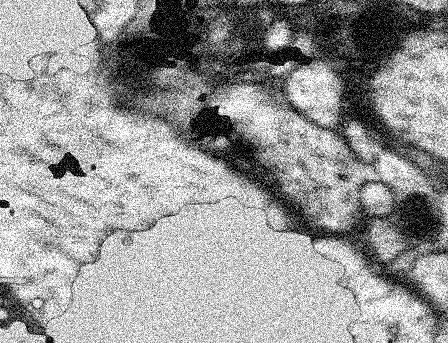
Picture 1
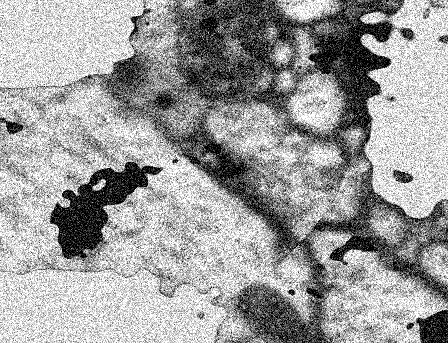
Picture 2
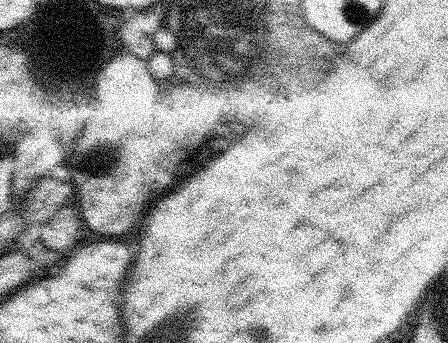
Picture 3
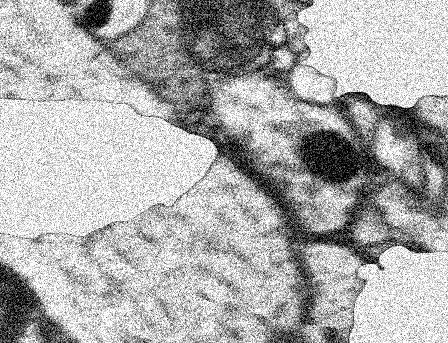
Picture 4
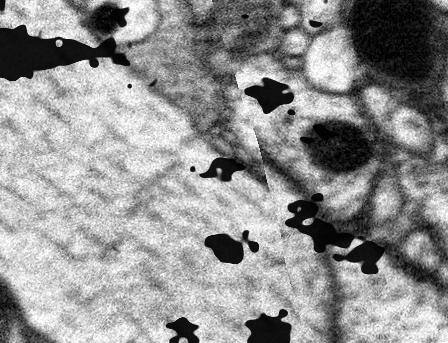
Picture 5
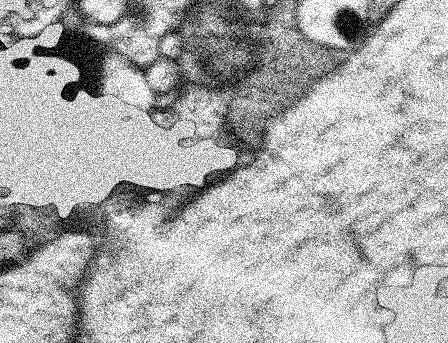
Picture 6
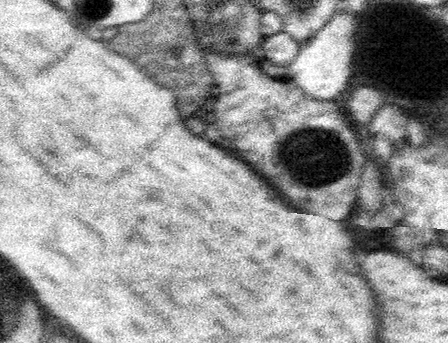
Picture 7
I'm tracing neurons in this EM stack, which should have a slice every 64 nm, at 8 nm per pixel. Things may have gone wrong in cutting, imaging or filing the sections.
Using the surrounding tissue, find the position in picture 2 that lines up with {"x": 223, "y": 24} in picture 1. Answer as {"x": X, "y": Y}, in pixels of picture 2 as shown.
{"x": 228, "y": 42}

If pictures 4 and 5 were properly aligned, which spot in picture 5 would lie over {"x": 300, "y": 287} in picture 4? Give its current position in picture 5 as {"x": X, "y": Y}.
{"x": 319, "y": 288}

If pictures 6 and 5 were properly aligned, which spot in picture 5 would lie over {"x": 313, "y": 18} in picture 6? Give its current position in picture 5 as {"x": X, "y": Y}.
{"x": 146, "y": 16}

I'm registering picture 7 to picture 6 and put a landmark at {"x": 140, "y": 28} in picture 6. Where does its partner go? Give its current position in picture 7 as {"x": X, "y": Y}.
{"x": 302, "y": 6}

